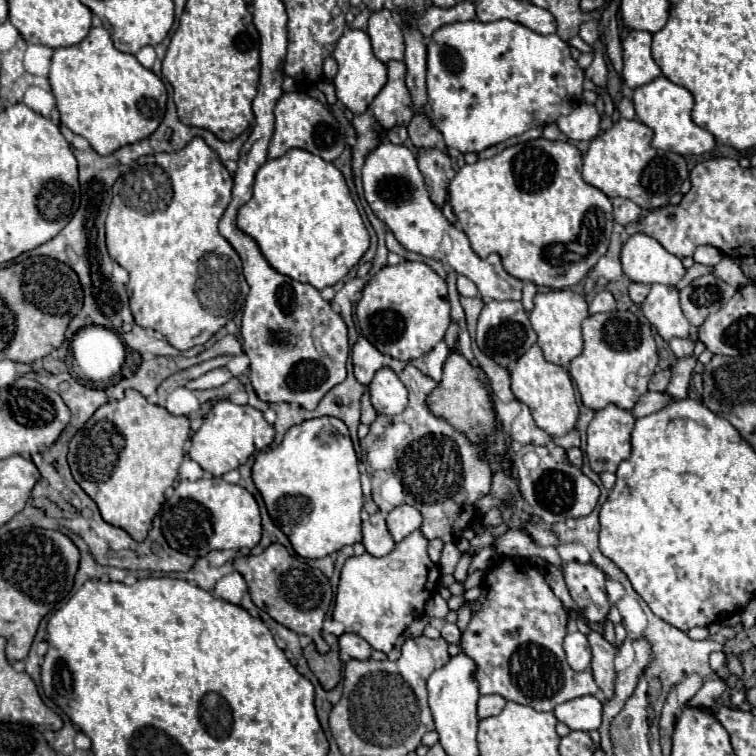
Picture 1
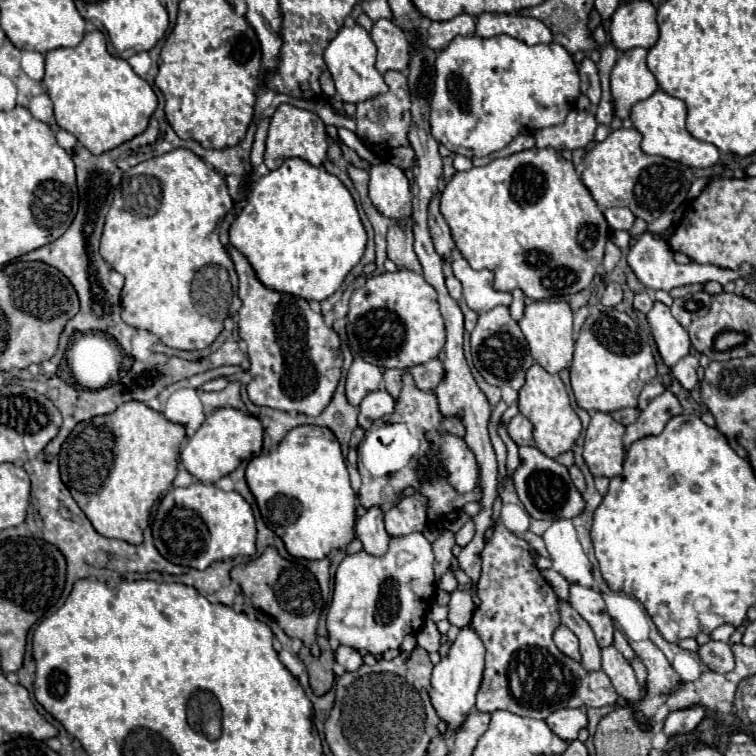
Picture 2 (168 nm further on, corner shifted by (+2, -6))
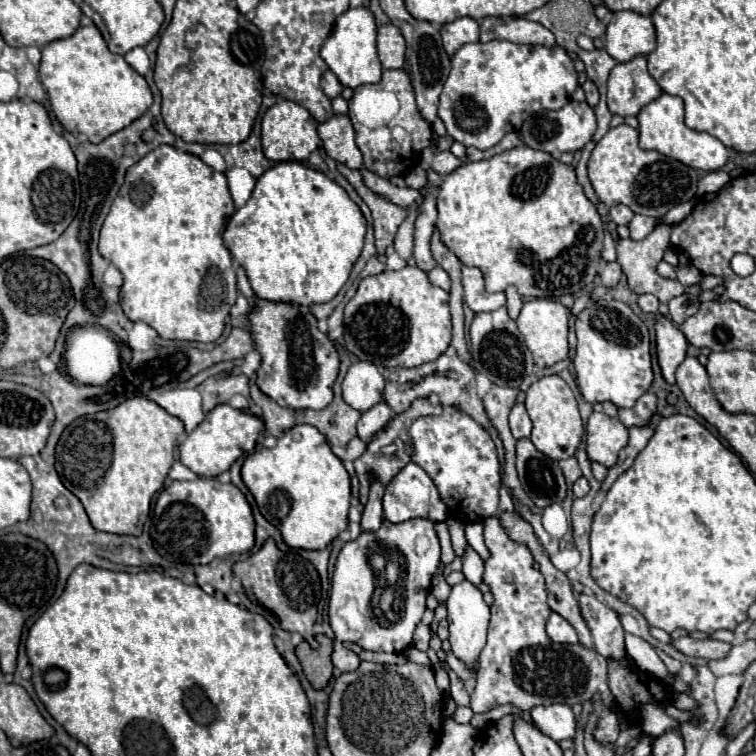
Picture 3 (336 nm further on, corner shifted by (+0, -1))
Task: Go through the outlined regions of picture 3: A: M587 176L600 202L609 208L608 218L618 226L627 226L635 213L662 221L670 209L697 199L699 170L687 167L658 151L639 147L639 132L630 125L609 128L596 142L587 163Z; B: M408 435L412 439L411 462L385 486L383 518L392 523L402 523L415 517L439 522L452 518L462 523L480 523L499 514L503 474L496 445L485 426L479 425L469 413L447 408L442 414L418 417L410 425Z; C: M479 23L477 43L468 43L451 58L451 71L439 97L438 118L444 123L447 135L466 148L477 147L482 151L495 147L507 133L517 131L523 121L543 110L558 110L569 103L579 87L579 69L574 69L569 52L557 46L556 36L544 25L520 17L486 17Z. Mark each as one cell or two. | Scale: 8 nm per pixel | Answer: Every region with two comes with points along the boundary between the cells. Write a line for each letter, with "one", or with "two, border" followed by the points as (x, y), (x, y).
A: two, border (608, 207), (623, 203), (634, 213)
B: two, border (411, 462), (417, 464), (429, 477), (437, 489), (449, 517)
C: two, border (479, 42), (501, 39), (519, 44), (556, 46)

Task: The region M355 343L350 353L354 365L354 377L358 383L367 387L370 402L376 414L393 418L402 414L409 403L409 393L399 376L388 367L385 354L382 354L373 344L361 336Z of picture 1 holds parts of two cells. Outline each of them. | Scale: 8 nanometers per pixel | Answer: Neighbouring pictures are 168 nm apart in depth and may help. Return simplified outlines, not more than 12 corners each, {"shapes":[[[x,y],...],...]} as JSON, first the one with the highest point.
{"shapes":[[[360,336],[350,353],[354,377],[367,387],[387,358]],[[388,365],[367,391],[377,415],[394,418],[409,403],[406,386]]]}

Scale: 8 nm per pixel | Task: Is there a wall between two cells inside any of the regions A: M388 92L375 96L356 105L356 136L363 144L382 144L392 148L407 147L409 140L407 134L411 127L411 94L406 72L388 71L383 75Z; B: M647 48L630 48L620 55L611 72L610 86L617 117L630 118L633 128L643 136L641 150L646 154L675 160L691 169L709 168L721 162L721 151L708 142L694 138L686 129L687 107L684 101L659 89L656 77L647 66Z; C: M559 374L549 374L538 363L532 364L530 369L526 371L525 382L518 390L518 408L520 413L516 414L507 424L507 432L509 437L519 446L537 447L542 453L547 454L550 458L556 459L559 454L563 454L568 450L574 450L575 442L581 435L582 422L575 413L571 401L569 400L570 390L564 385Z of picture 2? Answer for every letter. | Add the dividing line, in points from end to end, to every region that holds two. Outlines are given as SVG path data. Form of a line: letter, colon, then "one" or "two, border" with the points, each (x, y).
A: one
B: two, border (659, 89), (656, 89), (644, 99), (640, 99), (630, 109), (629, 116)
C: two, border (518, 413), (521, 413), (531, 423), (535, 446)

